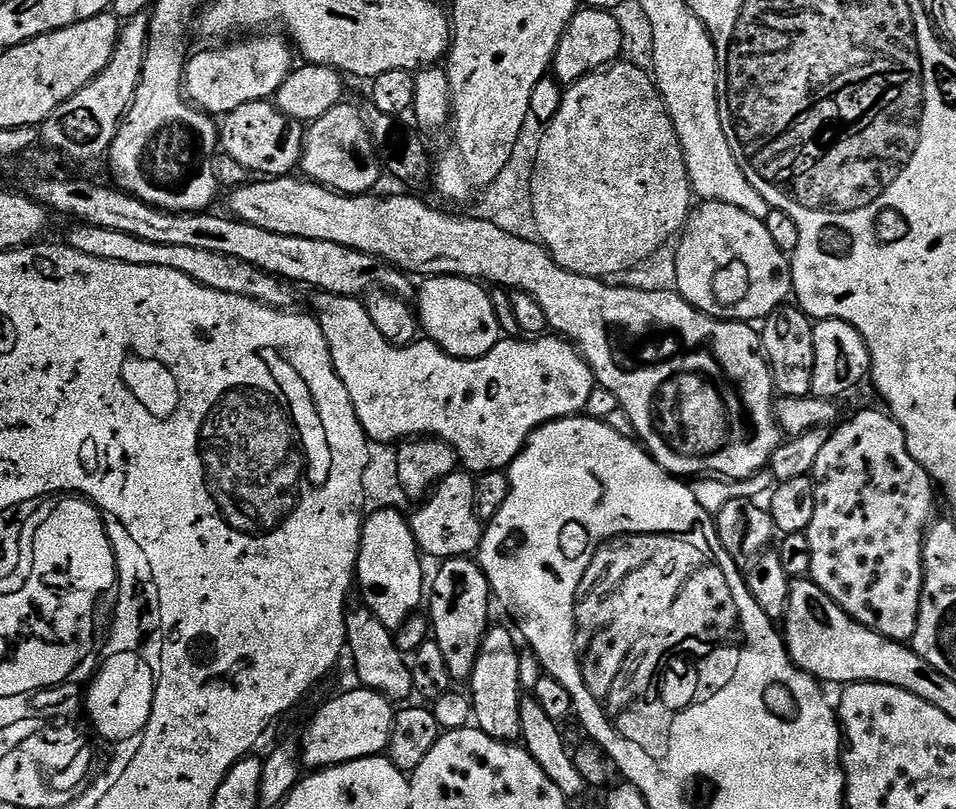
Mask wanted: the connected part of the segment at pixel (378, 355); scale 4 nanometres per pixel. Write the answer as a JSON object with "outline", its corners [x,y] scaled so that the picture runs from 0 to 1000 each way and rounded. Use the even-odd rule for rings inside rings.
{"outline":[[[332,360],[326,371],[325,384],[335,399],[337,413],[343,424],[343,431],[349,447],[349,457],[354,467],[358,467],[358,477],[362,477],[362,487],[366,487],[366,497],[374,512],[374,522],[379,527],[382,539],[386,545],[397,549],[410,549],[422,545],[424,541],[455,541],[465,544],[470,551],[477,557],[478,570],[491,585],[501,586],[503,583],[522,583],[530,580],[536,570],[540,567],[549,549],[568,524],[574,524],[577,519],[590,519],[594,514],[606,514],[612,508],[611,503],[619,494],[619,483],[624,483],[623,465],[617,457],[617,452],[607,439],[606,430],[601,425],[587,418],[582,413],[569,413],[564,418],[525,418],[509,438],[501,440],[495,445],[484,445],[478,440],[473,440],[464,435],[453,420],[447,418],[436,419],[435,424],[427,425],[424,430],[418,430],[414,425],[404,423],[400,413],[395,409],[395,403],[387,398],[387,388],[384,379],[371,366],[350,366],[344,361]]]}

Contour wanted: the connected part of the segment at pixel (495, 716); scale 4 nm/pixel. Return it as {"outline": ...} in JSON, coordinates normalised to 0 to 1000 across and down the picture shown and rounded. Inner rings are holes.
{"outline":[[[512,775],[500,808],[500,818],[496,818],[496,833],[492,842],[492,864],[497,899],[502,900],[513,912],[528,917],[544,915],[544,867],[546,852],[543,845],[542,821],[543,805],[540,799],[541,787],[537,778]]]}

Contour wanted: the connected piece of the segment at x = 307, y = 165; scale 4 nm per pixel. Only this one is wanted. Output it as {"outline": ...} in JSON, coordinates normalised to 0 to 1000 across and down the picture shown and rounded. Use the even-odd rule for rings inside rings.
{"outline":[[[357,126],[341,141],[337,141],[337,146],[325,150],[318,164],[318,188],[314,193],[312,208],[329,227],[336,227],[339,232],[348,232],[361,242],[380,242],[388,239],[392,234],[389,231],[397,222],[397,213],[400,218],[400,204],[393,190],[393,183],[389,179],[389,169],[385,166],[378,135],[367,133],[364,126]]]}

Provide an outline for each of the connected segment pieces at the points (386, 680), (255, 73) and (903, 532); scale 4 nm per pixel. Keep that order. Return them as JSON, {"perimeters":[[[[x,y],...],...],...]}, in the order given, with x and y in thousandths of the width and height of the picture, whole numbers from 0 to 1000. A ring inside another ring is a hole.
{"perimeters":[[[[373,750],[373,756],[365,755],[362,760],[362,774],[364,775],[363,800],[368,806],[368,816],[372,820],[372,836],[378,847],[390,850],[392,855],[399,855],[411,868],[423,865],[432,859],[431,834],[427,827],[428,817],[424,807],[418,806],[414,796],[414,786],[411,778],[400,774],[391,764],[391,759],[384,752]]],[[[272,42],[254,52],[223,58],[226,59],[223,64],[209,64],[206,69],[204,66],[192,82],[194,120],[223,146],[233,146],[249,136],[249,131],[257,131],[257,126],[288,120],[295,101],[308,87],[308,64],[302,51],[296,43],[289,43],[293,42]]],[[[928,508],[900,509],[896,514],[889,515],[887,524],[881,524],[873,530],[876,534],[871,533],[867,538],[864,551],[860,551],[860,557],[856,561],[856,571],[851,571],[851,581],[848,587],[849,600],[851,600],[851,640],[847,640],[847,650],[843,659],[847,670],[847,716],[890,766],[896,766],[902,774],[923,784],[929,791],[950,794],[953,792],[960,774],[960,754],[962,753],[962,739],[967,723],[967,696],[964,695],[967,660],[977,643],[977,637],[975,638],[975,608],[977,609],[975,590],[969,586],[969,581],[964,576],[960,576],[960,571],[956,571],[956,566],[948,551],[946,533],[941,530],[939,522],[934,519]]]]}

